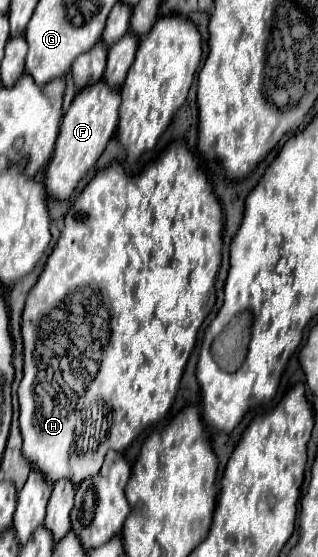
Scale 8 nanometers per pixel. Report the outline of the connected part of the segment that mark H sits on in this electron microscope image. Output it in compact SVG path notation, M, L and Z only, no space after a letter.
M183 140L170 143L159 156L135 175L127 174L119 162L111 162L105 170L93 176L93 180L73 202L71 210L65 214L61 238L53 248L51 256L47 258L45 270L41 272L37 284L31 288L27 296L21 322L25 374L17 390L21 406L19 428L23 436L25 458L33 466L39 466L41 472L49 476L51 482L69 478L75 486L81 484L81 480L99 472L103 456L109 450L117 452L125 450L149 424L165 418L175 400L175 392L179 388L179 380L189 360L189 354L195 346L197 330L215 304L215 278L221 266L221 246L223 246L223 208L213 192L213 180L209 174L199 170L197 160L193 158Z

